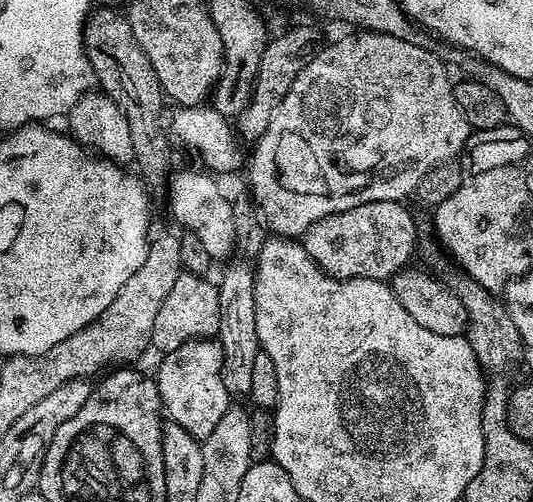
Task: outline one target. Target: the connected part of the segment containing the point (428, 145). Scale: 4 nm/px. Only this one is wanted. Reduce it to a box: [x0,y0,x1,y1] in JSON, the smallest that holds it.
[248,29,471,237]

